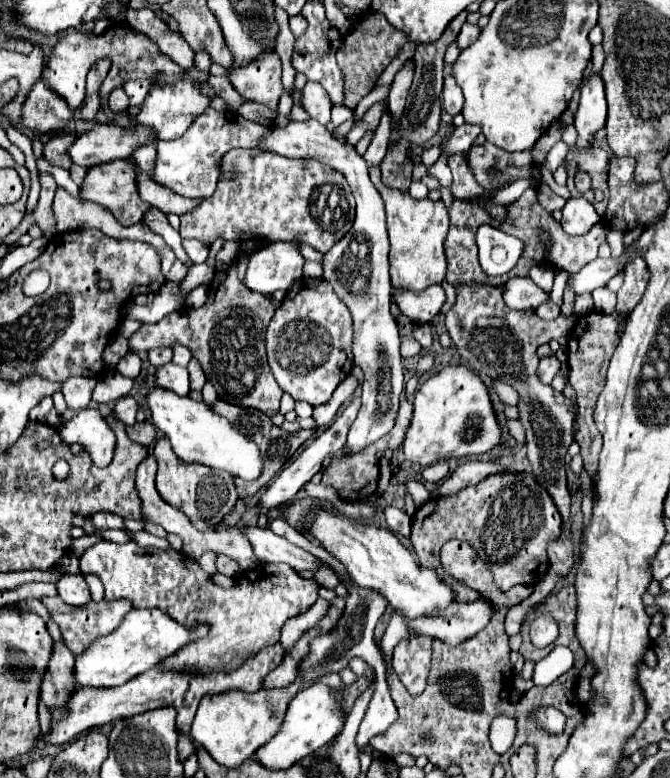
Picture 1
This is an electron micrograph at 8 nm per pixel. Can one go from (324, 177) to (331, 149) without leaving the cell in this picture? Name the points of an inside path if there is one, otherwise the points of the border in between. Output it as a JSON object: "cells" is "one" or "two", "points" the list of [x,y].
{"cells":"two","points":[[275,152],[286,158],[318,161],[341,172],[341,175],[344,175],[344,178],[348,181],[355,198],[355,220],[352,225]]}

